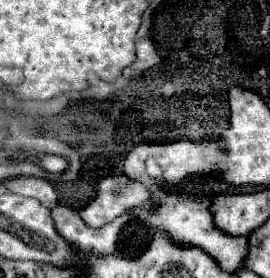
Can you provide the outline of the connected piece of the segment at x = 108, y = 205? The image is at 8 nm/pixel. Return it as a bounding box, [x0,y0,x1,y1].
[81,175,151,227]

